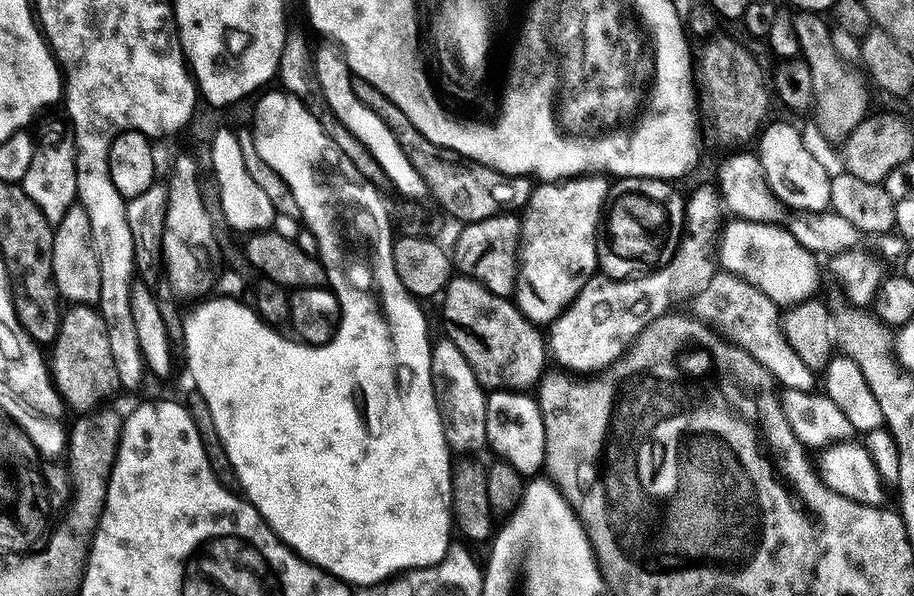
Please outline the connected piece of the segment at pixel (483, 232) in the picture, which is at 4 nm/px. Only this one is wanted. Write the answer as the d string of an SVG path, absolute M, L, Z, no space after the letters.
M501 214L469 220L456 236L456 241L450 247L450 263L459 275L477 280L486 290L499 296L509 297L514 290L516 265L518 263L518 235L520 223L512 214Z

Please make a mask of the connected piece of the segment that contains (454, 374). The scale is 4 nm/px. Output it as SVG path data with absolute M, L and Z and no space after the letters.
M446 338L431 345L429 358L431 372L431 388L436 392L436 402L440 415L446 425L444 436L448 440L449 449L460 450L462 454L476 454L481 447L485 447L485 420L486 420L486 392L480 387L474 372L466 358L462 358L462 350L454 346Z

